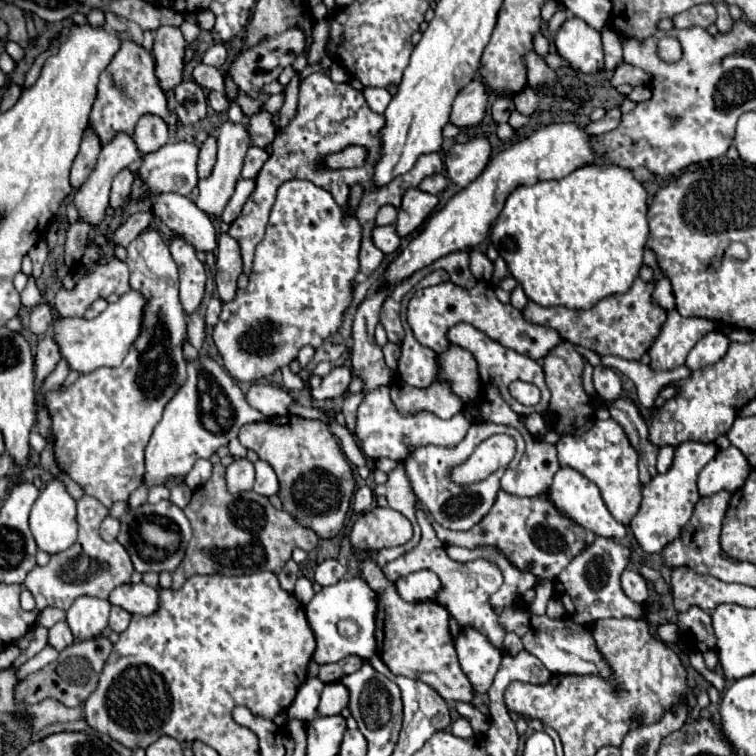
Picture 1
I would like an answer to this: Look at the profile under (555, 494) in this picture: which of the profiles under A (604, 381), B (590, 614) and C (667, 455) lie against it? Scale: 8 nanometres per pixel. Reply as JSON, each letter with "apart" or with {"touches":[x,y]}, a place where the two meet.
{"A":"apart","B":{"touches":[608,536]},"C":"apart"}

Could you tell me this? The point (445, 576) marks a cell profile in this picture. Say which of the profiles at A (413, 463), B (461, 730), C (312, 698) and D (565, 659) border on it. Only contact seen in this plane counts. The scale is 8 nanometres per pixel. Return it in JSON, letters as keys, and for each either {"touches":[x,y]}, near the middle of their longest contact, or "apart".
{"A":{"touches":[425,510]},"B":"apart","C":"apart","D":{"touches":[499,623]}}

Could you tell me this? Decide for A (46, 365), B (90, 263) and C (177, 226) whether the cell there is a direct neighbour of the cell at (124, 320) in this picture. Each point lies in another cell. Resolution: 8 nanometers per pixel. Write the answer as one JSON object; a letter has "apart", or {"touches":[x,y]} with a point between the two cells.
{"A":{"touches":[57,346]},"B":{"touches":[70,316]},"C":"apart"}

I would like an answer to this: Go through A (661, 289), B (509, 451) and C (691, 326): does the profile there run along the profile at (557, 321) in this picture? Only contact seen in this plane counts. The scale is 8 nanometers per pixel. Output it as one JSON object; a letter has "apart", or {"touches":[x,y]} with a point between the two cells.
{"A":{"touches":[654,300]},"B":"apart","C":{"touches":[659,333]}}

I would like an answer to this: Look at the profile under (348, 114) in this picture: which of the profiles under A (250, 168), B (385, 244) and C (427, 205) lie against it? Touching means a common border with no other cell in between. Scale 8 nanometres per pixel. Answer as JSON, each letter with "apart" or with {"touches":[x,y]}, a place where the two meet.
{"A":{"touches":[261,165]},"B":{"touches":[373,241]},"C":{"touches":[403,195]}}

